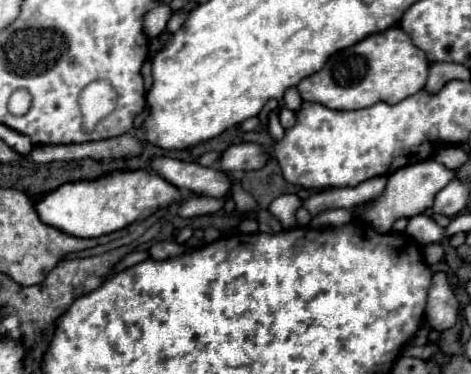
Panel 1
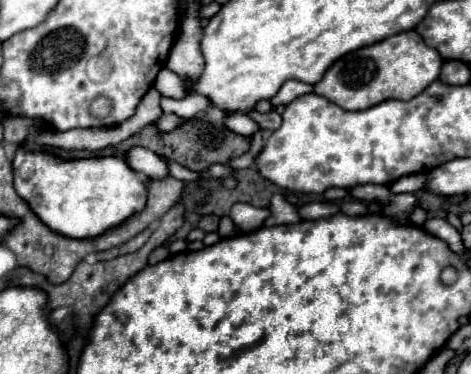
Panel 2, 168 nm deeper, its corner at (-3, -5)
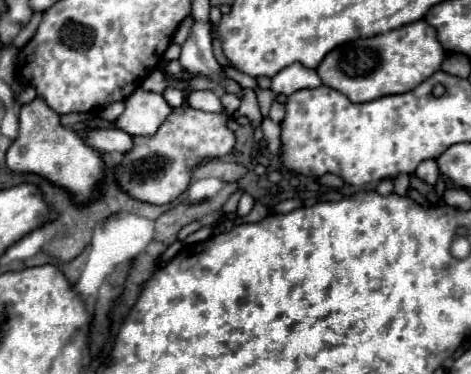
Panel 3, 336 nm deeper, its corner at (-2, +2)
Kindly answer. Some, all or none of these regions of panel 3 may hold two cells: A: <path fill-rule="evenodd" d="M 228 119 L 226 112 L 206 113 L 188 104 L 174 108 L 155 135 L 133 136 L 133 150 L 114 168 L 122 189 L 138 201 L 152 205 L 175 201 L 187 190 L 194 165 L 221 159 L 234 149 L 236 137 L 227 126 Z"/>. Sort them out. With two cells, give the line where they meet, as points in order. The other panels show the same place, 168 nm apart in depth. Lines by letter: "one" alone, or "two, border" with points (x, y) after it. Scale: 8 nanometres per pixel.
A: one

